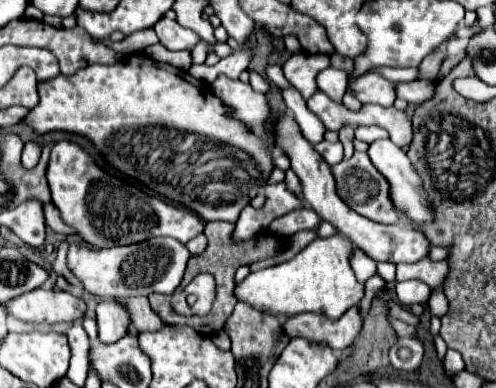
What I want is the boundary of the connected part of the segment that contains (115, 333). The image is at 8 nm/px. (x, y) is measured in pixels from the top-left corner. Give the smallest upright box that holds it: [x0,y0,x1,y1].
[96,300,130,344]

